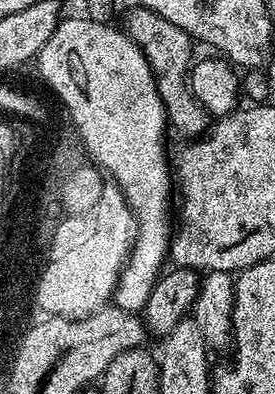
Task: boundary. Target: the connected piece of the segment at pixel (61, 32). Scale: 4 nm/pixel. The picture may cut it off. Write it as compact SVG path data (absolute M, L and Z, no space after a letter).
M92 18L62 19L57 28L47 38L35 57L35 65L41 71L49 88L65 103L69 116L73 119L72 127L79 137L85 152L108 175L112 183L121 189L129 208L133 211L133 249L125 261L125 269L113 292L112 303L129 312L140 313L144 309L151 290L157 285L159 277L167 264L169 241L171 239L171 208L169 199L175 196L175 176L171 171L171 160L165 157L165 130L167 121L164 102L160 100L156 80L143 50L120 27L112 28L109 22Z

